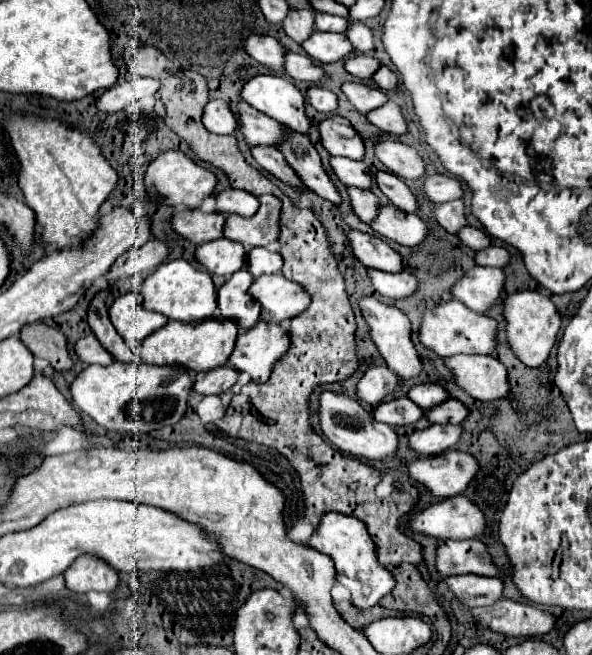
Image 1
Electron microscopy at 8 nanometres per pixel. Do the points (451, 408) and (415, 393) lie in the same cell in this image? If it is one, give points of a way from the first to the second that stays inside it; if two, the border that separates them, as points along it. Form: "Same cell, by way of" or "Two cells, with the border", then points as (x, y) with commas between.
Two cells, with the border (426, 411), (428, 409), (432, 409), (432, 407), (435, 407), (436, 405), (441, 405), (444, 401), (446, 401), (446, 399), (451, 398)

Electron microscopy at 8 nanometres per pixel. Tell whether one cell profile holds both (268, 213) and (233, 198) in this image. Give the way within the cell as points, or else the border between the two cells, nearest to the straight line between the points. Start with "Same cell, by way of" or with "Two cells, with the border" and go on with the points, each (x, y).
Two cells, with the border (227, 214), (237, 213), (244, 217), (257, 215), (258, 209), (261, 207), (259, 196)

